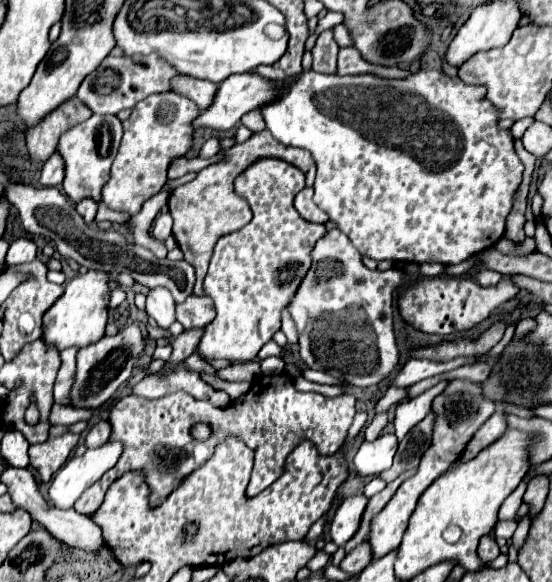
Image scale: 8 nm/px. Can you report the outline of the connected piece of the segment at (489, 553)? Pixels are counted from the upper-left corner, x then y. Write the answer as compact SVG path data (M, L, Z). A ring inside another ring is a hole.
M484 536L484 540L480 540L480 546L478 546L478 556L480 556L480 560L482 560L482 562L492 562L492 560L498 558L498 554L500 554L500 550L498 550L494 538Z

